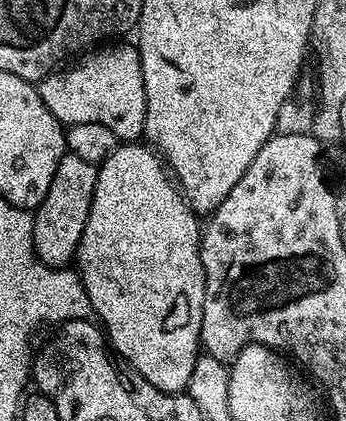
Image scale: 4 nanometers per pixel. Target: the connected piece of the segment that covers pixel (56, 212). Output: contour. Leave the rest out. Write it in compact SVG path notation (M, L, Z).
M71 152L60 158L56 174L52 174L52 186L48 186L44 202L34 212L34 253L49 268L67 267L77 257L84 222L88 222L88 210L92 210L97 177L97 164L84 162L84 158L76 158Z

